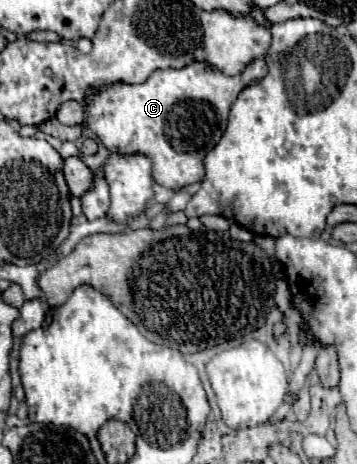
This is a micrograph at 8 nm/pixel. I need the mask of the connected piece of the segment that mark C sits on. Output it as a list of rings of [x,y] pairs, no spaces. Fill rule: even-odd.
[[[254,60],[246,70],[238,76],[224,76],[210,64],[194,62],[186,68],[174,70],[158,70],[144,84],[112,84],[98,94],[90,96],[90,106],[84,110],[84,120],[88,128],[102,140],[108,152],[142,152],[152,158],[154,164],[154,180],[170,190],[182,190],[184,186],[196,184],[204,180],[204,156],[218,144],[222,132],[226,130],[228,112],[238,98],[238,94],[250,84],[262,80],[268,74],[268,66],[264,60]]]

